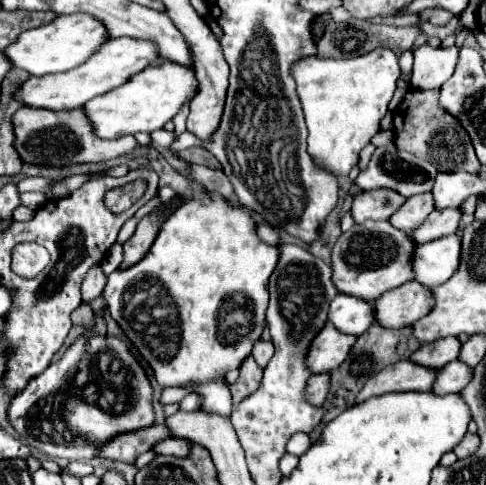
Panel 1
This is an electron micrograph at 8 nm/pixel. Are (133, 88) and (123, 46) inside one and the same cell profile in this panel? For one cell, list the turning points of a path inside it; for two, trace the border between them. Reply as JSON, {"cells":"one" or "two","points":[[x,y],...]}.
{"cells":"two","points":[[83,108],[90,99],[120,87],[132,75],[144,70],[149,64],[154,63]]}

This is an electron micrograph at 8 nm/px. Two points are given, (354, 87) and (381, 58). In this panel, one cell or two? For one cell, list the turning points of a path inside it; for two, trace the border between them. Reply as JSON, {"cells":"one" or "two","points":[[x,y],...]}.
{"cells":"one","points":[[368,80]]}

